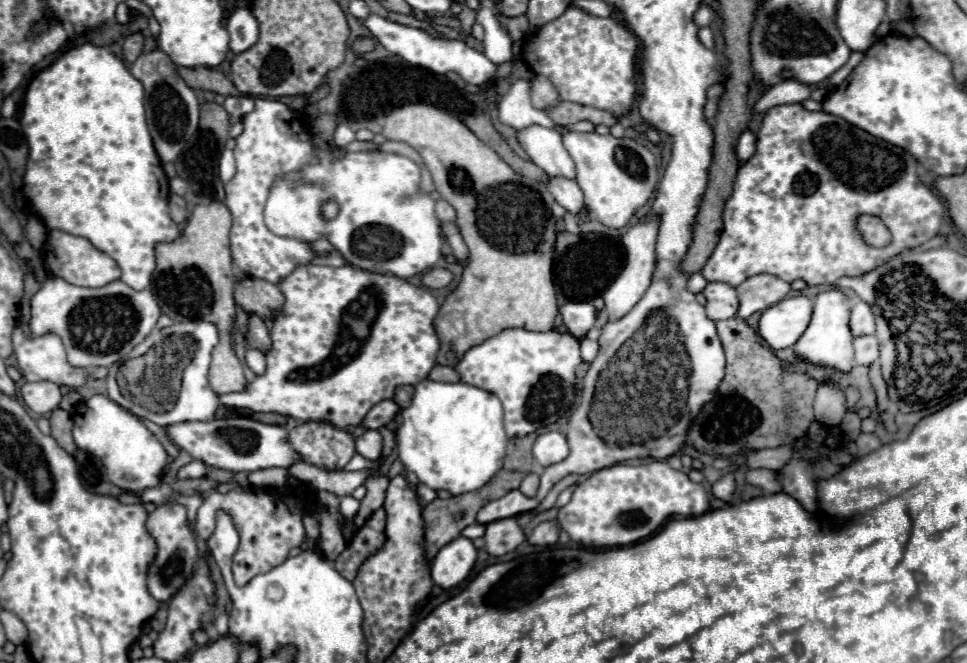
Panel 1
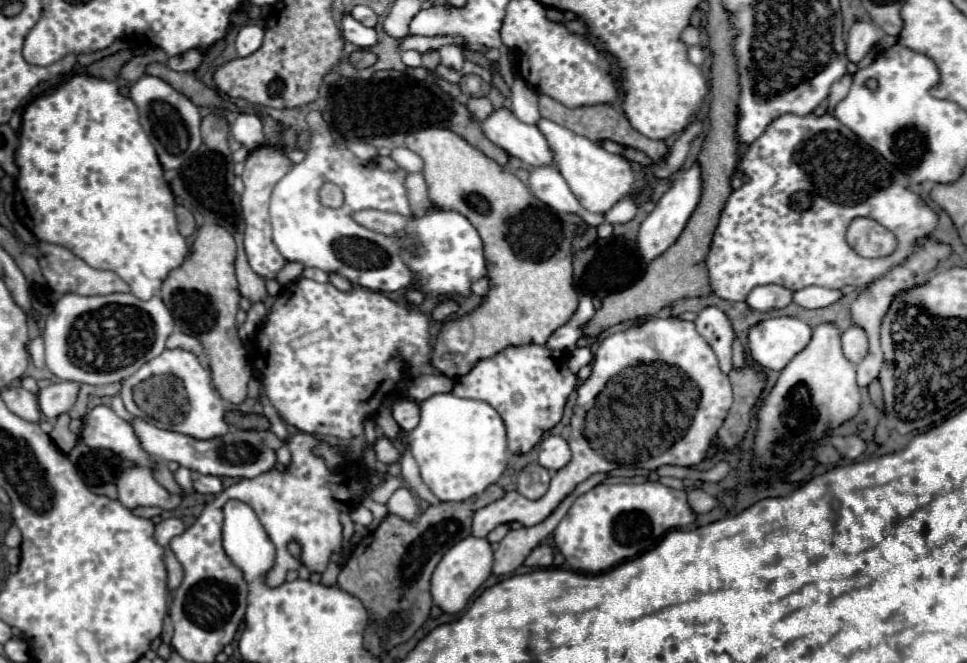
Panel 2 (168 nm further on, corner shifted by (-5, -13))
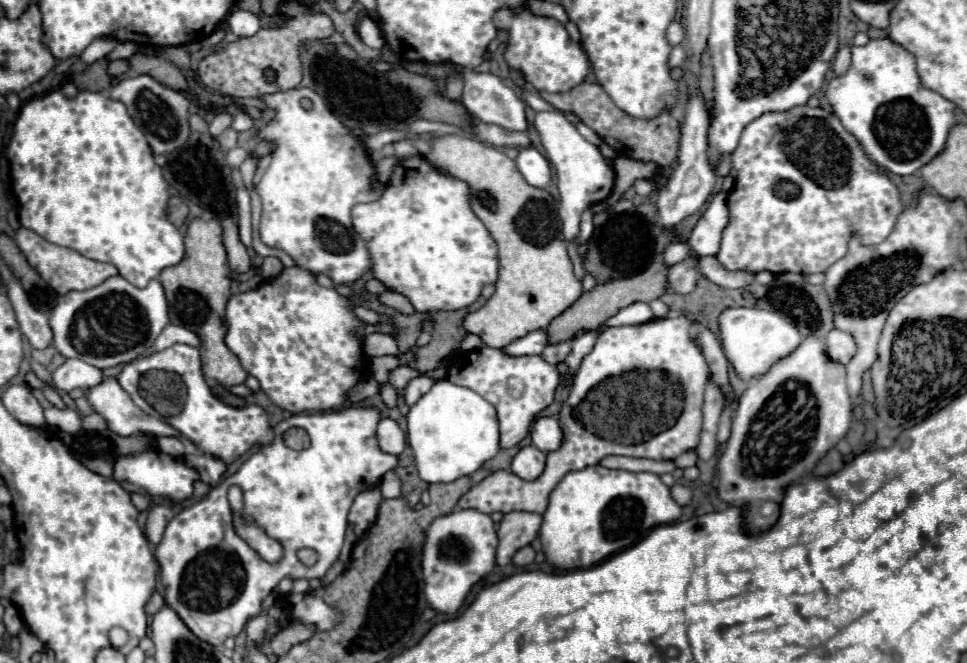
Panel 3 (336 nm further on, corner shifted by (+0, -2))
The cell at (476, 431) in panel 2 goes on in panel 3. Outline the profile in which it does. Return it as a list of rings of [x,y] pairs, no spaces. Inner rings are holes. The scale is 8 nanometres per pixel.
[[[438,380],[408,412],[408,444],[414,452],[418,474],[424,482],[454,482],[474,474],[498,450],[498,418],[494,406],[470,388]]]

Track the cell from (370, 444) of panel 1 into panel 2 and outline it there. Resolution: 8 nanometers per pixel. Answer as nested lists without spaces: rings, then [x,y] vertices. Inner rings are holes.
[[[379,437],[375,441],[375,453],[377,453],[377,459],[385,465],[391,465],[391,463],[399,461],[399,451],[395,449],[395,445],[387,437]]]

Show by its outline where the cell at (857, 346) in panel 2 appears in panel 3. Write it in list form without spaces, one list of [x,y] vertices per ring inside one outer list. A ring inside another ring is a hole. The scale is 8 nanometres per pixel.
[[[836,328],[826,334],[826,348],[828,348],[828,356],[842,364],[848,364],[856,354],[856,342],[852,334],[844,334],[844,330],[836,330]]]

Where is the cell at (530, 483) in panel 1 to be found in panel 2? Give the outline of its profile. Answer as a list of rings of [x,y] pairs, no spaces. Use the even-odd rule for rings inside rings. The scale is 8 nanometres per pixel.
[[[529,463],[521,473],[519,473],[519,481],[517,481],[517,491],[521,495],[525,495],[527,499],[541,499],[545,495],[545,491],[549,489],[549,481],[551,481],[551,473],[549,469],[537,465],[537,463]]]

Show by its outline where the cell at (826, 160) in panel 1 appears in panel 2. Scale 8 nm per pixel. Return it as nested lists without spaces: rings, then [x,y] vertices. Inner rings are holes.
[[[787,113],[787,115],[781,115],[777,117],[777,121],[773,121],[765,133],[753,141],[753,145],[749,145],[747,153],[743,155],[743,159],[739,161],[739,169],[747,175],[747,183],[743,183],[741,189],[733,191],[723,213],[721,213],[721,221],[715,229],[715,235],[713,235],[713,243],[711,243],[711,249],[709,249],[709,255],[707,255],[707,271],[709,271],[709,281],[711,281],[711,289],[715,295],[727,299],[727,301],[745,301],[745,297],[749,295],[749,291],[753,287],[759,287],[759,285],[769,285],[769,283],[775,283],[775,285],[783,285],[787,287],[789,291],[799,291],[803,287],[809,287],[809,285],[819,285],[819,287],[827,287],[827,289],[841,289],[845,285],[853,285],[857,289],[863,289],[869,281],[873,281],[873,277],[879,277],[881,273],[887,273],[893,265],[901,263],[913,249],[913,241],[921,239],[921,237],[929,237],[931,231],[935,229],[937,225],[937,215],[931,211],[929,205],[923,203],[923,199],[919,195],[915,195],[913,191],[907,189],[907,177],[899,171],[899,169],[893,169],[893,165],[889,165],[889,161],[885,161],[877,151],[873,151],[869,145],[865,145],[849,127],[845,127],[843,123],[839,123],[833,115],[823,115],[823,117],[817,117],[817,115],[793,115],[793,113]],[[855,217],[869,217],[869,219],[875,219],[877,223],[881,223],[885,229],[889,229],[895,237],[897,237],[897,247],[891,255],[887,257],[877,257],[877,259],[865,259],[861,255],[857,255],[845,241],[845,231],[849,227],[849,223],[855,219]]]

